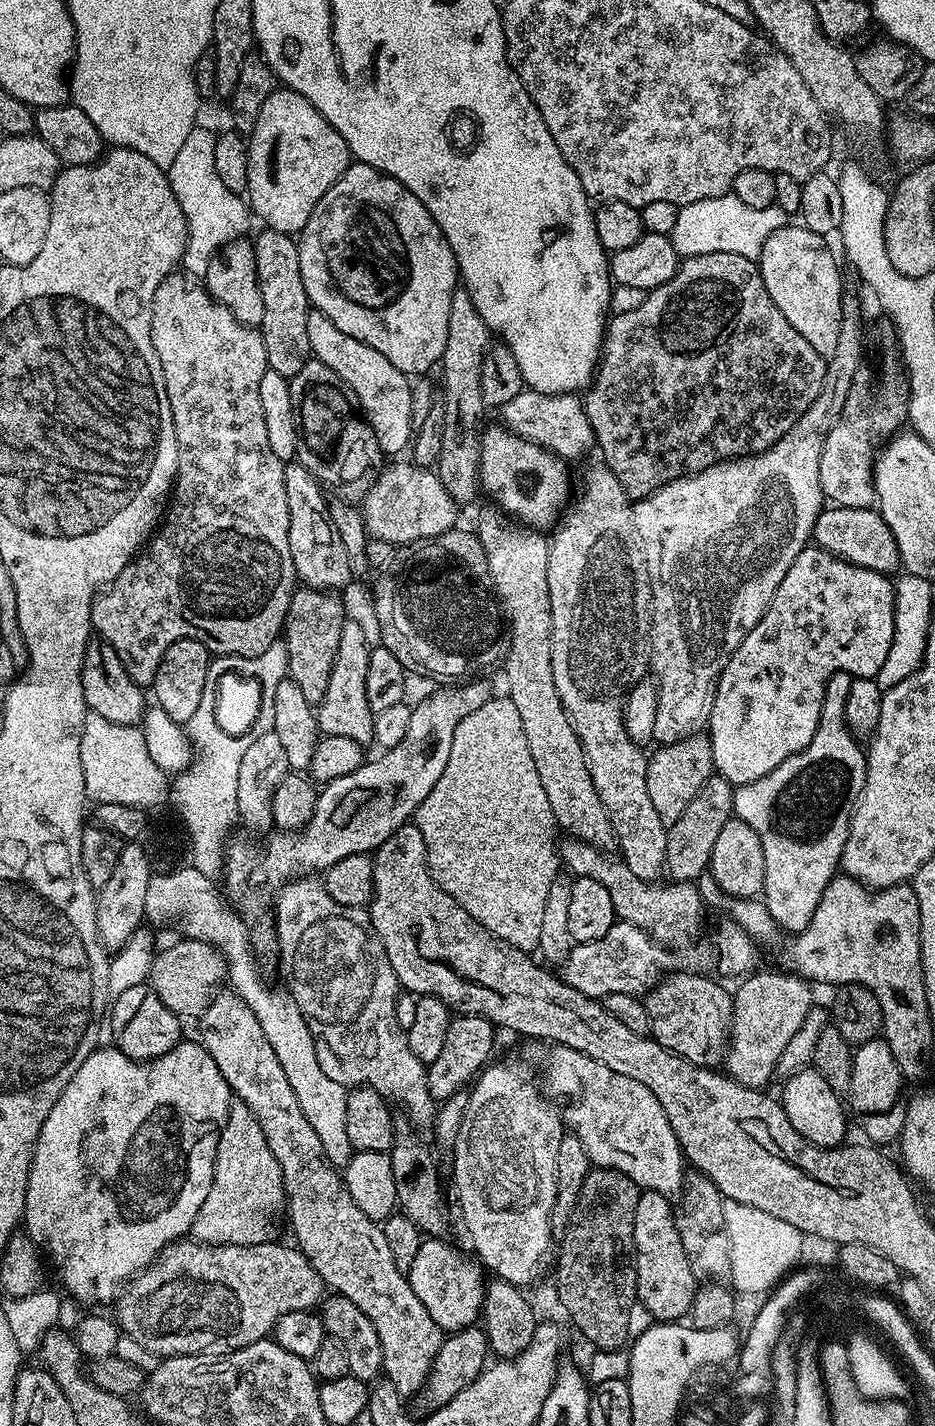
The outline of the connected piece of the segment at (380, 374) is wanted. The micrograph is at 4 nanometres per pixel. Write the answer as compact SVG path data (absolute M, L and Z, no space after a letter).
M312 310L306 318L306 330L310 337L310 350L315 359L320 360L354 394L360 403L360 411L364 413L364 419L374 430L374 438L378 438L380 451L385 454L400 452L409 447L414 439L414 425L410 418L410 390L412 385L409 377L400 372L394 366L394 362L389 362L383 354L378 354L374 346L366 346L358 338L350 338L350 334L342 334L326 314Z

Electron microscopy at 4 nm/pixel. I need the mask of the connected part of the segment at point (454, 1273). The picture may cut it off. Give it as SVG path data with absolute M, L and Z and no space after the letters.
M440 1238L421 1239L414 1266L410 1266L406 1275L414 1294L418 1294L418 1302L426 1306L426 1314L434 1318L441 1332L451 1334L471 1328L481 1319L486 1272L479 1259L444 1242Z

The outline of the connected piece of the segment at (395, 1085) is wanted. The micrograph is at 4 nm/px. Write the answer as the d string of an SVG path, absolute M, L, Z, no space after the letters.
M304 874L299 878L289 880L287 884L279 889L278 895L280 897L276 900L276 916L274 915L278 965L280 964L280 972L284 975L285 982L288 983L286 991L298 1006L300 1013L304 1015L304 1021L307 1022L310 1034L314 1038L314 1050L318 1058L318 1066L322 1066L326 1078L334 1078L334 1082L344 1085L345 1089L351 1090L361 1086L372 1088L383 1100L387 1100L389 1105L396 1107L397 1104L408 1115L409 1121L407 1120L407 1123L413 1129L431 1129L438 1111L438 1101L432 1097L428 1089L428 1070L426 1065L418 1058L414 1058L414 1054L408 1045L408 1037L398 1026L396 999L400 997L402 985L400 985L399 978L396 977L398 975L397 969L390 966L390 958L386 954L382 942L377 938L376 931L372 929L371 916L368 915L364 908L347 908L338 902L334 902L334 898L330 898L330 894L326 894L323 879L317 878L312 874Z

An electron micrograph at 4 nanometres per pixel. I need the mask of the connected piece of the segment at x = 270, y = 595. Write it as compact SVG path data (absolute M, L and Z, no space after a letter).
M173 274L165 276L154 294L150 338L158 354L158 362L162 362L166 398L170 398L170 414L174 418L174 434L178 442L176 483L172 485L170 503L152 539L92 602L92 626L95 635L110 646L114 646L118 658L122 658L122 666L126 666L126 674L130 674L130 678L141 686L152 685L161 658L170 645L179 640L202 642L202 646L206 646L209 653L216 656L262 654L271 644L277 643L292 601L293 591L298 584L294 562L290 558L290 509L286 506L285 461L280 460L278 454L274 454L274 450L270 450L270 438L266 435L266 418L262 415L262 401L258 391L262 383L262 374L270 370L266 362L266 346L262 342L259 327L238 322L238 318L234 318L234 314L230 314L226 306L219 304L208 293L208 289L199 279L188 274Z

